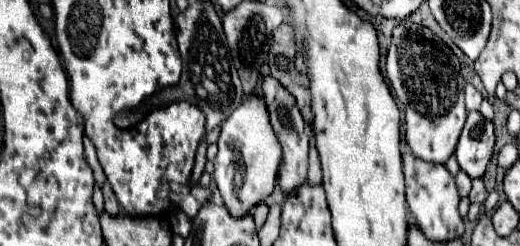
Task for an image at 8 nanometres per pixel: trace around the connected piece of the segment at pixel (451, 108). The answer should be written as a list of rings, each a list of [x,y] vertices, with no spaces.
[[[403,23],[403,25],[397,25],[393,29],[391,45],[389,45],[389,51],[387,51],[385,71],[387,71],[393,93],[405,105],[407,145],[411,147],[411,151],[417,157],[421,157],[425,161],[445,163],[455,151],[461,127],[463,127],[465,117],[467,117],[467,109],[465,109],[465,101],[463,101],[465,79],[461,77],[461,63],[459,63],[457,55],[431,29],[427,29],[423,25],[415,25],[415,23]]]

